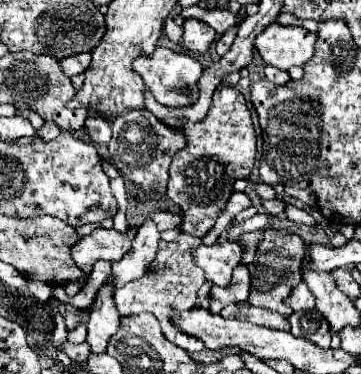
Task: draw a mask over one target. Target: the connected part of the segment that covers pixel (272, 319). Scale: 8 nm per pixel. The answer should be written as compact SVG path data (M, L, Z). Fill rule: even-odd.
M230 304L226 308L222 308L220 312L226 318L238 318L238 320L246 320L252 324L260 324L264 328L274 328L274 330L288 330L288 318L274 314L270 310L264 308L238 308L236 304Z

